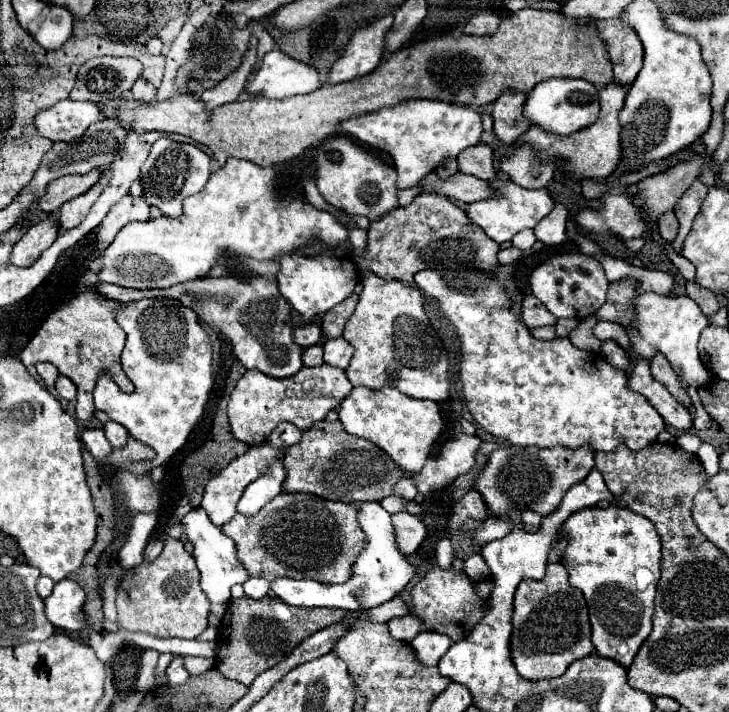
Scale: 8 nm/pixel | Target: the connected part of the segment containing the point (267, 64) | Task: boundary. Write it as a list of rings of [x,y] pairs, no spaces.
[[[272,50],[260,62],[260,68],[248,78],[248,92],[270,100],[282,100],[298,94],[298,62],[280,50]]]

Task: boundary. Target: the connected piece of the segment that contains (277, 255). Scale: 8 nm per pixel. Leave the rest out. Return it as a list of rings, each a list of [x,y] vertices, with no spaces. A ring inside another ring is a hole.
[[[228,158],[226,166],[222,166],[218,172],[214,172],[206,184],[206,188],[202,192],[198,192],[196,196],[190,196],[188,200],[184,200],[184,214],[176,220],[168,218],[168,216],[160,216],[156,220],[148,220],[148,222],[130,222],[128,226],[124,226],[118,236],[114,238],[114,242],[104,250],[102,254],[102,262],[104,262],[104,268],[100,270],[98,278],[100,282],[112,282],[112,284],[118,284],[118,286],[124,286],[124,288],[136,288],[136,290],[144,290],[144,288],[170,288],[174,284],[180,284],[180,282],[188,282],[188,280],[196,280],[196,278],[204,278],[210,268],[218,262],[220,256],[248,256],[248,258],[254,258],[254,260],[278,260],[280,262],[280,268],[278,268],[278,288],[280,288],[280,294],[286,296],[286,300],[292,304],[292,308],[308,322],[312,318],[322,318],[330,308],[334,308],[336,304],[340,304],[342,300],[346,300],[352,292],[354,292],[354,286],[358,284],[358,266],[350,260],[350,258],[342,258],[334,252],[334,248],[338,248],[340,244],[348,242],[348,228],[342,226],[334,214],[330,212],[324,212],[324,210],[318,210],[314,208],[304,196],[298,196],[298,194],[280,194],[280,188],[278,188],[278,172],[276,168],[262,168],[262,166],[256,166],[254,162],[250,160],[238,160],[238,158]],[[312,244],[322,244],[324,250],[320,254],[298,254],[298,248],[308,248]]]

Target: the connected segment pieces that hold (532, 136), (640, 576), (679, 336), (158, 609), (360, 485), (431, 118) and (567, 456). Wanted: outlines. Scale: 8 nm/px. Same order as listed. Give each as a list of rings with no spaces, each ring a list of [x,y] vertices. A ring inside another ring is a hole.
[[[612,80],[600,92],[600,116],[590,128],[582,128],[582,130],[568,134],[568,136],[548,136],[546,132],[540,132],[540,128],[530,128],[526,132],[526,136],[520,136],[520,140],[516,144],[530,142],[538,150],[542,162],[556,158],[560,162],[558,168],[564,166],[564,160],[568,160],[566,172],[574,174],[574,178],[608,178],[620,162],[620,120],[618,120],[618,114],[624,108],[626,90],[628,90],[626,86],[620,86],[620,82]]]
[[[608,506],[608,508],[584,508],[574,512],[564,524],[568,546],[564,548],[564,556],[560,562],[570,574],[570,584],[580,588],[590,612],[592,624],[592,644],[600,656],[612,658],[624,668],[632,664],[638,648],[646,640],[652,630],[652,612],[654,612],[654,596],[656,584],[660,580],[660,538],[652,522],[640,514],[634,514],[630,508]]]
[[[644,294],[634,300],[636,304],[636,316],[632,326],[628,328],[628,336],[632,340],[632,350],[634,356],[630,356],[630,368],[636,362],[636,358],[646,358],[650,360],[656,352],[662,352],[668,362],[674,368],[682,370],[682,376],[686,384],[706,384],[710,380],[710,372],[704,368],[698,356],[698,336],[708,326],[708,318],[698,310],[698,306],[690,298],[662,298],[656,294]]]
[[[166,538],[164,550],[154,562],[142,562],[124,572],[118,584],[116,608],[120,626],[132,632],[148,632],[158,638],[196,638],[208,628],[210,600],[200,588],[200,572],[182,540]]]
[[[316,422],[302,434],[302,440],[286,448],[286,492],[310,492],[326,500],[336,502],[380,502],[394,494],[394,484],[406,476],[406,472],[374,442],[356,438],[336,422]]]
[[[408,100],[392,108],[382,108],[340,124],[342,134],[358,140],[364,146],[392,156],[397,173],[398,190],[414,188],[418,182],[446,158],[456,158],[468,146],[480,142],[482,118],[470,106],[448,104],[442,100]]]
[[[506,446],[490,454],[486,466],[474,480],[474,490],[484,496],[492,516],[512,516],[522,510],[534,510],[540,516],[552,514],[562,502],[568,488],[588,476],[594,468],[594,452],[588,446],[578,450],[566,450],[560,446],[538,448],[538,446]]]

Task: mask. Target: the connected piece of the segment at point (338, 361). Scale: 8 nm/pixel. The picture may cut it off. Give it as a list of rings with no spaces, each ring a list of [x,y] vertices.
[[[342,336],[324,342],[324,362],[328,362],[330,366],[346,370],[348,364],[350,364],[352,354],[354,354],[352,344],[346,342]]]

